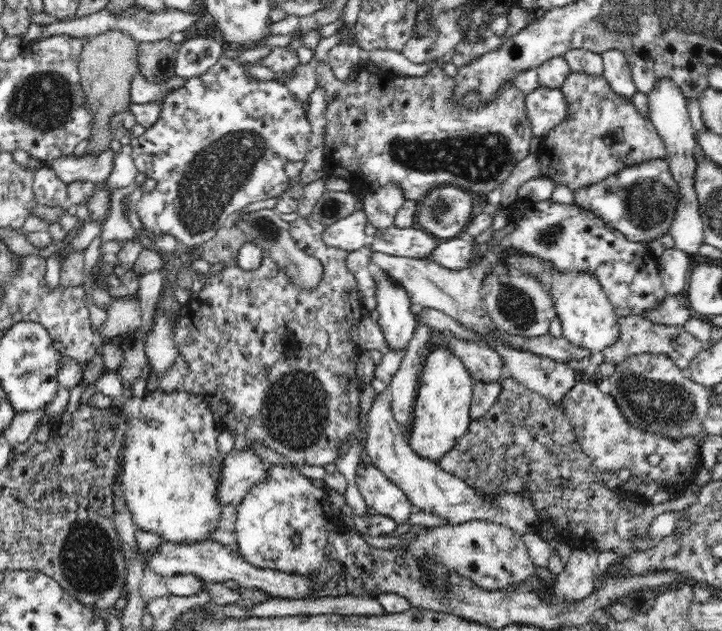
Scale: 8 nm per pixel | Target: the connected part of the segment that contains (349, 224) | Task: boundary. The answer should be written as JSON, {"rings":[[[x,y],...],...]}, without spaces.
{"rings":[[[357,209],[348,218],[328,226],[322,236],[331,247],[338,247],[348,252],[362,249],[369,246],[369,239],[366,237],[368,222],[363,209]]]}

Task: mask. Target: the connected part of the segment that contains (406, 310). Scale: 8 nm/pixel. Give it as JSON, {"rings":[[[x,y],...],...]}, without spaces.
{"rings":[[[385,274],[384,279],[376,284],[376,300],[377,311],[380,313],[377,324],[384,335],[386,345],[388,345],[386,351],[399,352],[404,357],[418,326],[407,292],[393,284]]]}

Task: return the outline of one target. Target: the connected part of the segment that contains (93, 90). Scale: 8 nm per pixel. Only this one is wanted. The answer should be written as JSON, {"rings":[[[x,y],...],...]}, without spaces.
{"rings":[[[120,29],[105,30],[90,37],[83,46],[78,64],[80,82],[95,117],[87,152],[97,153],[108,149],[110,140],[116,137],[116,132],[109,129],[109,121],[112,116],[126,112],[130,106],[130,81],[136,73],[141,72],[139,52],[140,43]]]}

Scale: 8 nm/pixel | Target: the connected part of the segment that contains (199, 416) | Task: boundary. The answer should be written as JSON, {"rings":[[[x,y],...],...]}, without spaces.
{"rings":[[[114,371],[103,373],[87,386],[80,398],[87,403],[94,394],[104,394],[113,400],[114,407],[126,416],[127,430],[124,440],[124,455],[121,461],[122,486],[126,504],[133,514],[135,525],[144,532],[158,534],[164,542],[172,544],[196,544],[210,541],[220,524],[223,506],[218,499],[218,488],[222,477],[224,455],[220,453],[217,436],[220,428],[211,408],[197,393],[188,391],[166,394],[160,390],[148,398],[130,398],[129,391],[122,391],[121,377]]]}

